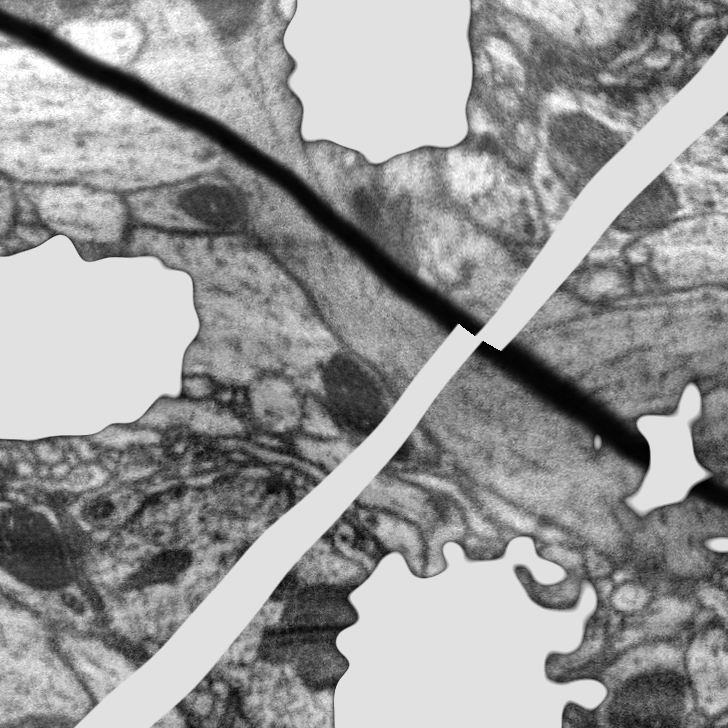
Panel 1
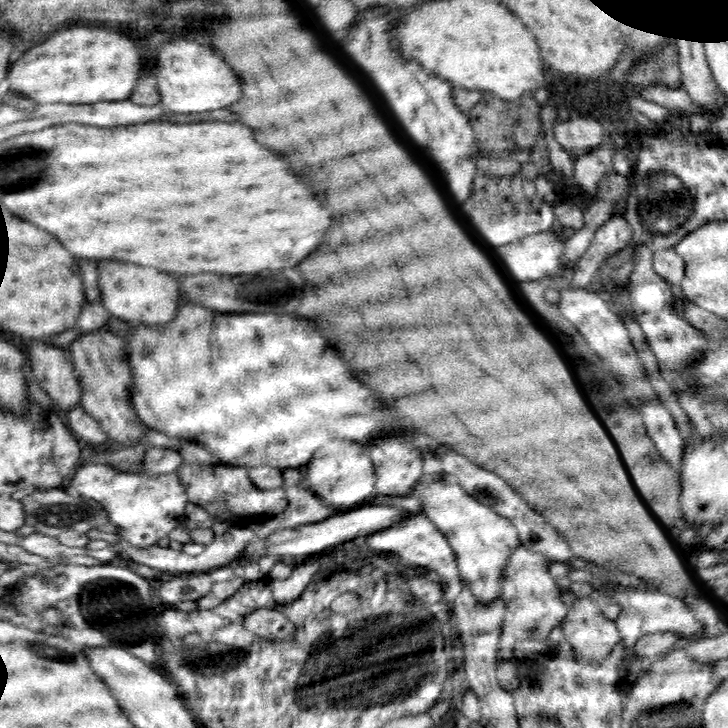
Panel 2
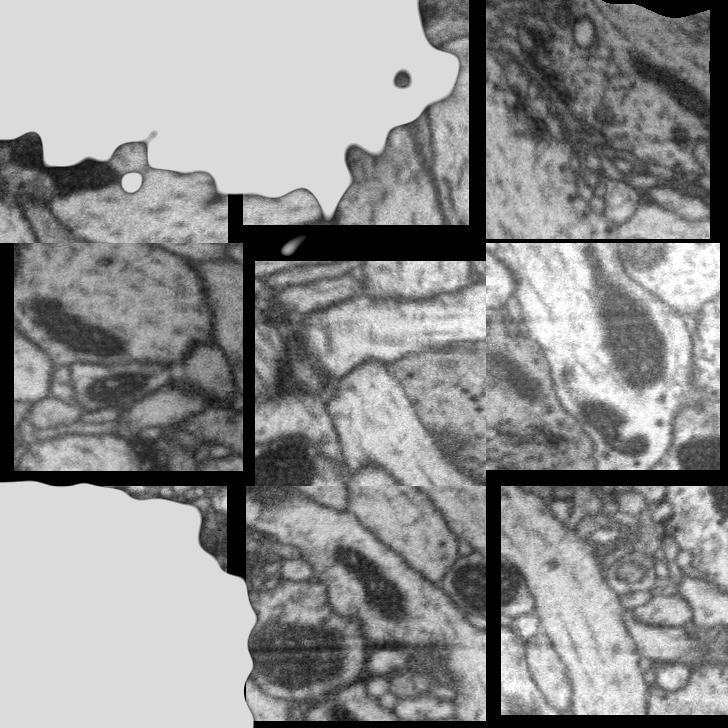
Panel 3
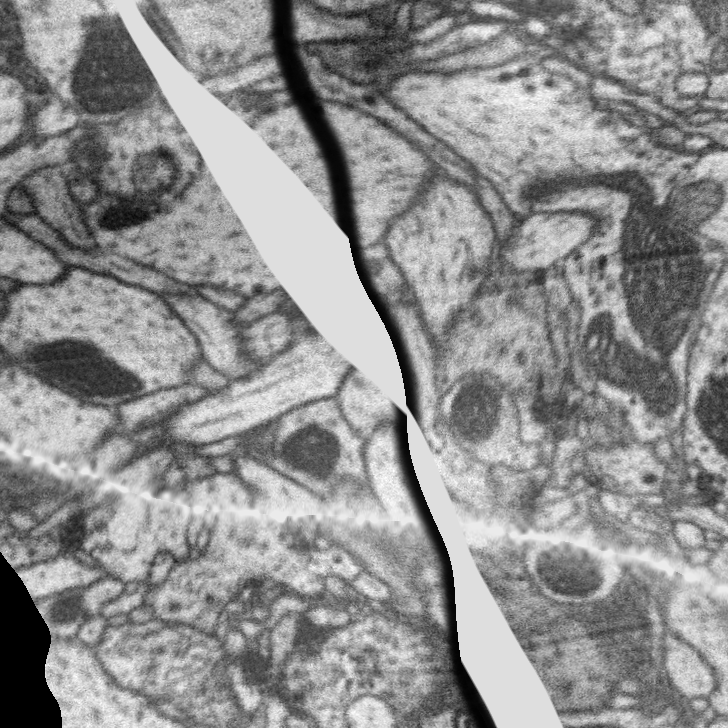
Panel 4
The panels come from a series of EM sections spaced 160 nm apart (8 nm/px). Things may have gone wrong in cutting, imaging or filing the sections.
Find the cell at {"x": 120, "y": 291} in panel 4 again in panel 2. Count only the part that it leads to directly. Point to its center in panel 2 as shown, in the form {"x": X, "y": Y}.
{"x": 257, "y": 392}

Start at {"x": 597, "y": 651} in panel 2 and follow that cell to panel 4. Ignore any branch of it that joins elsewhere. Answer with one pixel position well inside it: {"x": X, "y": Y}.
{"x": 692, "y": 677}

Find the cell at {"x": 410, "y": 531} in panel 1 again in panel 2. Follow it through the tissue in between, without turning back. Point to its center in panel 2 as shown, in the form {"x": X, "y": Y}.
{"x": 415, "y": 538}

